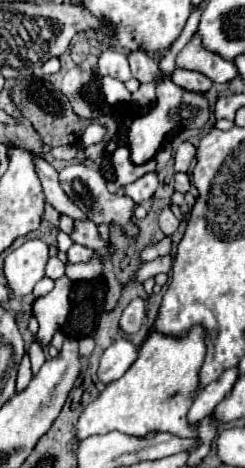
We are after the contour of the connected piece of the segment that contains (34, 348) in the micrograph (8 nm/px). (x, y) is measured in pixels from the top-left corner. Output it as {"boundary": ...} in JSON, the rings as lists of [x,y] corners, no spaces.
{"boundary":[[[34,336],[34,342],[32,342],[32,344],[30,344],[30,348],[28,348],[28,356],[30,356],[30,360],[32,360],[32,372],[34,372],[34,374],[38,374],[38,372],[40,372],[40,366],[46,362],[46,358],[44,358],[42,348],[38,346],[36,336]]]}

